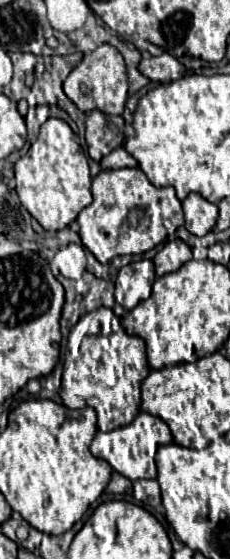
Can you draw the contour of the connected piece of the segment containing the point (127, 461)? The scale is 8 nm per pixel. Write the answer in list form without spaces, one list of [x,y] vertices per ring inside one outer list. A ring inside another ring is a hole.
[[[141,411],[131,425],[121,427],[121,429],[113,429],[109,433],[97,433],[93,443],[91,443],[91,453],[95,457],[103,457],[105,461],[109,461],[109,465],[125,475],[127,479],[135,481],[135,479],[155,479],[157,477],[157,468],[154,462],[157,447],[159,445],[169,445],[173,443],[173,435],[171,429],[167,427],[167,423],[155,415],[149,415],[145,411]]]

